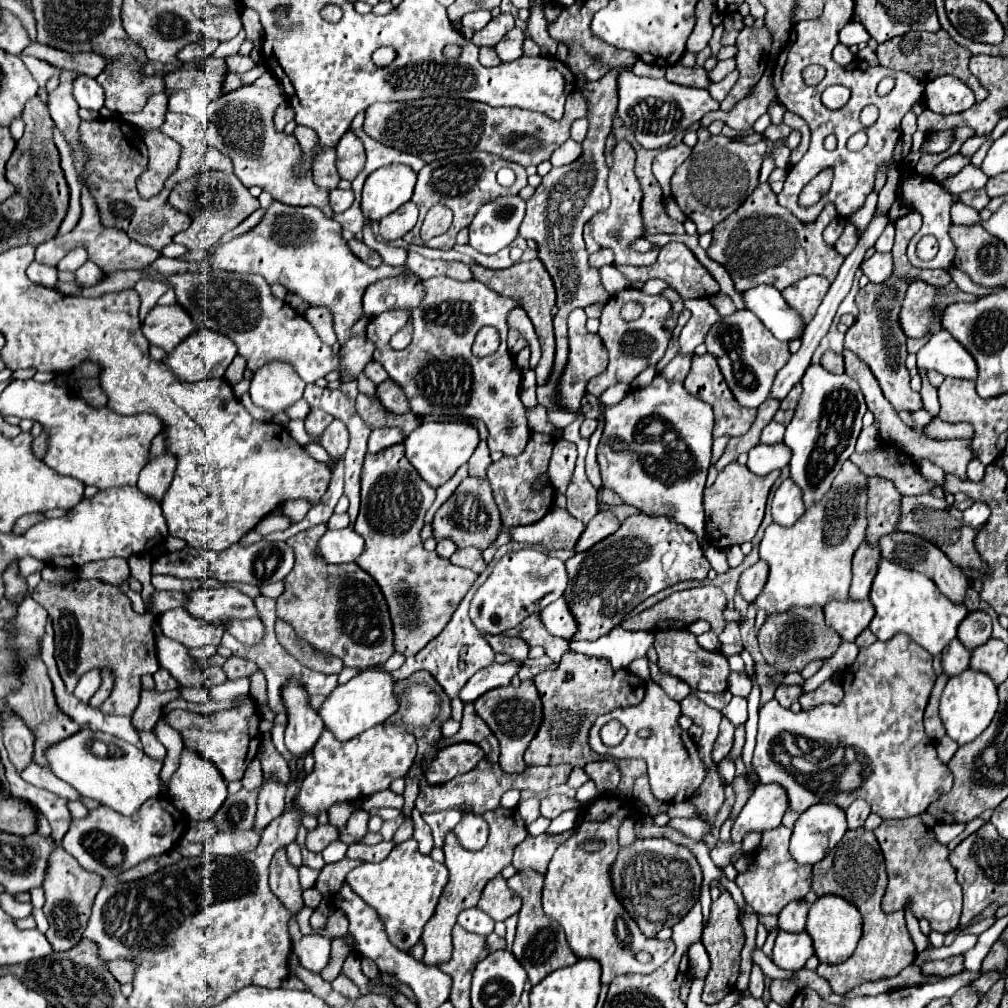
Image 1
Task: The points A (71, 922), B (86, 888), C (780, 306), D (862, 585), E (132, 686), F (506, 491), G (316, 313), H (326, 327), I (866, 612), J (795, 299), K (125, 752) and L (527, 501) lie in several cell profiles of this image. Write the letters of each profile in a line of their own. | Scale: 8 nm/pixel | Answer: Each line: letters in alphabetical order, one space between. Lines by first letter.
A B
C
D
E
F L
G H
I
J
K

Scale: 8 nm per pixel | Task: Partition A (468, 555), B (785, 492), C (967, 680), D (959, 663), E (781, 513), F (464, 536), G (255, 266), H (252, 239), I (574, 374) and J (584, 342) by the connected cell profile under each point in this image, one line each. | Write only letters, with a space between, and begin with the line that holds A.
A
B E
C
D
F
G H
I J

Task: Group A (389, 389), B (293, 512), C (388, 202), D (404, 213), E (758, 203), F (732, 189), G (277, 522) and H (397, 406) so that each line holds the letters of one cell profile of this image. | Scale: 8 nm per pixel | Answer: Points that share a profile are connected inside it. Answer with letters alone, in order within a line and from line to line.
A H
B
C
D
E
F
G

